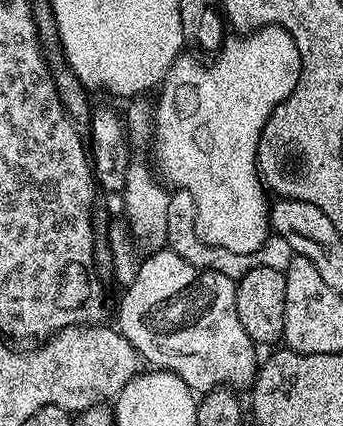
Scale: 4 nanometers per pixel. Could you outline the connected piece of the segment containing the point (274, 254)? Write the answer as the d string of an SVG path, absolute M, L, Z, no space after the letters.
M184 189L174 190L169 199L166 248L172 249L177 255L181 255L181 259L193 263L201 270L211 269L214 273L224 273L232 279L238 279L244 273L253 271L253 267L273 267L273 271L286 273L293 254L289 243L285 243L285 239L271 235L256 253L234 253L233 251L225 251L221 247L206 245L197 235L196 223L197 205L193 203L193 195L189 195L189 191Z

